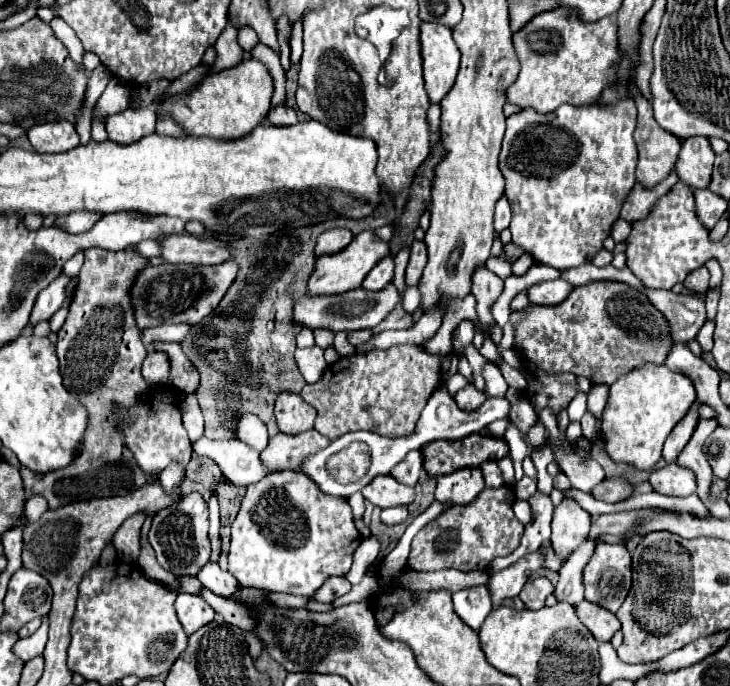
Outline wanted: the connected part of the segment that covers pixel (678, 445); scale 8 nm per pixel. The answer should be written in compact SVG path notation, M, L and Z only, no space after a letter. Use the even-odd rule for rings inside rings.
M697 400L695 406L691 406L687 418L683 418L683 422L679 422L679 426L675 426L675 430L669 434L669 438L665 440L665 446L663 446L663 458L667 462L675 462L675 458L679 456L679 452L683 450L683 446L689 442L697 422L699 422L699 412L697 408L701 406L701 402Z

